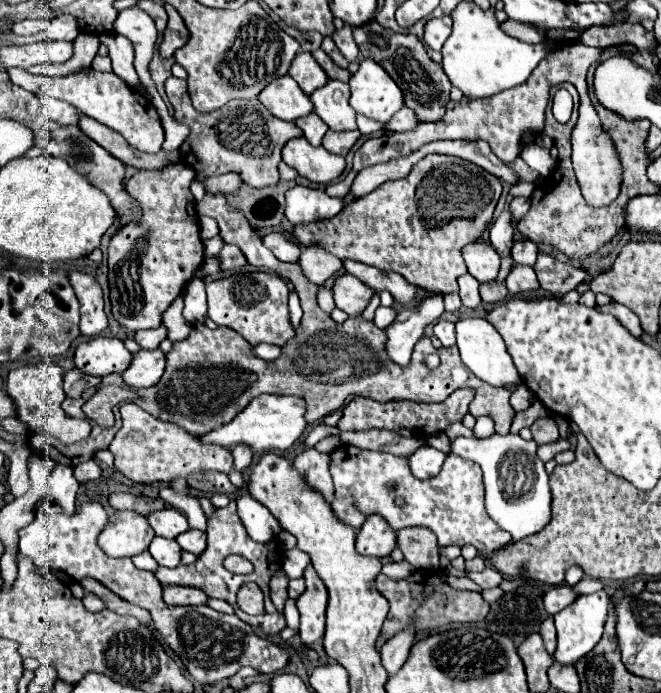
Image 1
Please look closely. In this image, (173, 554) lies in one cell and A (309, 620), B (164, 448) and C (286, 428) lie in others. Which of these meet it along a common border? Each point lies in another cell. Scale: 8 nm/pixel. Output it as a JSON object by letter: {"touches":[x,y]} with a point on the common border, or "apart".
{"A":"apart","B":"apart","C":"apart"}

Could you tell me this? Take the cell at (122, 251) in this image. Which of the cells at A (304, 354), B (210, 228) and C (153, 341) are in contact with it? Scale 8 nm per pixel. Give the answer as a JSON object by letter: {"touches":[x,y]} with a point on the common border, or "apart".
{"A":{"touches":[195,209]},"B":{"touches":[199,229]},"C":{"touches":[147,328]}}

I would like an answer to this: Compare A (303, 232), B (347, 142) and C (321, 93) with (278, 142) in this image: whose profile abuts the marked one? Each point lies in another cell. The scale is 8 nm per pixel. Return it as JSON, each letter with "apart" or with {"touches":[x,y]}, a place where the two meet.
{"A":"apart","B":"apart","C":"apart"}

